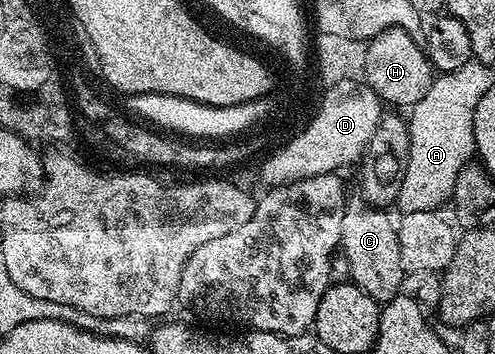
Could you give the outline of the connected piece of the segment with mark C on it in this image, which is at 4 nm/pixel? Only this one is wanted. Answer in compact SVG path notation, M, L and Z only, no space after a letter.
M351 195L346 202L341 225L341 247L349 260L350 277L353 285L361 288L374 302L385 304L396 298L404 286L406 271L400 260L397 225L383 209L369 206L361 195Z

